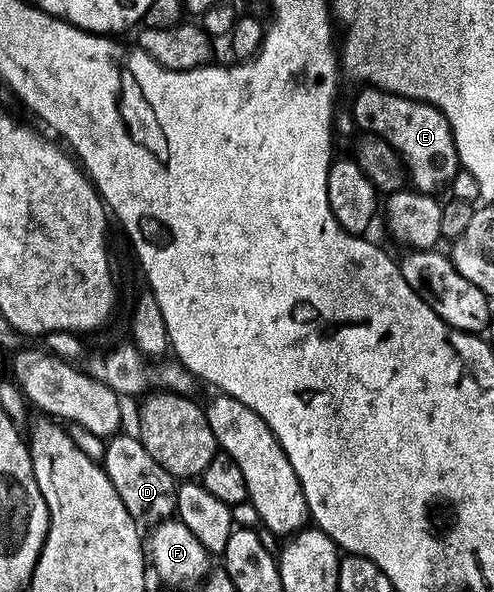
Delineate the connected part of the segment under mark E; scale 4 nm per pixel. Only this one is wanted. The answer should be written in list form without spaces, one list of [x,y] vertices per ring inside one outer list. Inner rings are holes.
[[[363,87],[360,90],[351,109],[360,130],[377,135],[391,144],[403,161],[412,190],[434,195],[439,193],[438,189],[446,190],[461,166],[445,115],[429,103],[414,101],[384,89]]]

